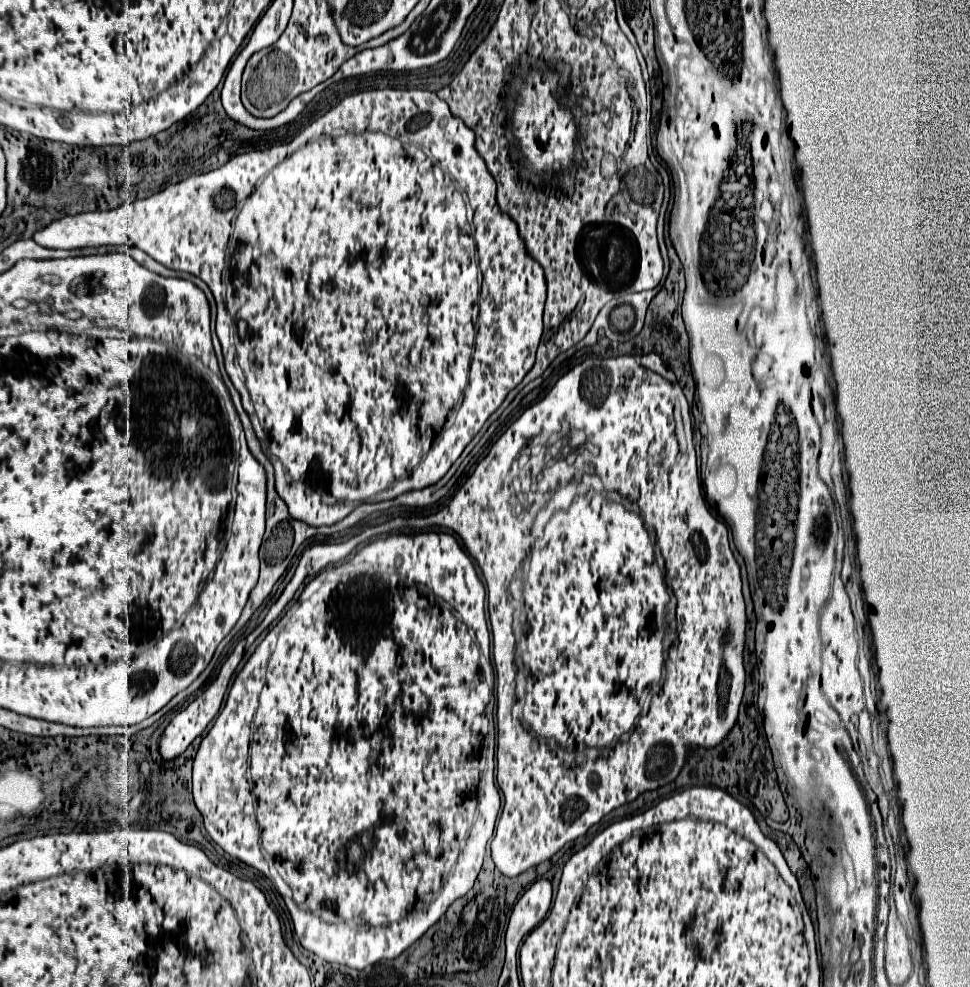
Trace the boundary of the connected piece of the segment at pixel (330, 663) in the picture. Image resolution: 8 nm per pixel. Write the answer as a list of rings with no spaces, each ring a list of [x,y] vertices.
[[[435,531],[417,535],[399,533],[367,543],[347,563],[323,569],[313,581],[309,581],[295,604],[269,630],[241,673],[235,677],[225,707],[215,717],[213,727],[203,737],[193,759],[193,799],[203,815],[209,837],[231,857],[261,871],[283,895],[299,943],[317,957],[359,971],[379,963],[381,959],[395,959],[431,925],[435,925],[455,899],[471,891],[481,871],[485,847],[493,835],[501,807],[501,795],[493,773],[493,749],[487,747],[489,741],[493,741],[493,719],[487,713],[487,707],[493,699],[495,679],[489,659],[490,639],[486,589],[472,558],[463,551],[459,541],[449,533]]]

